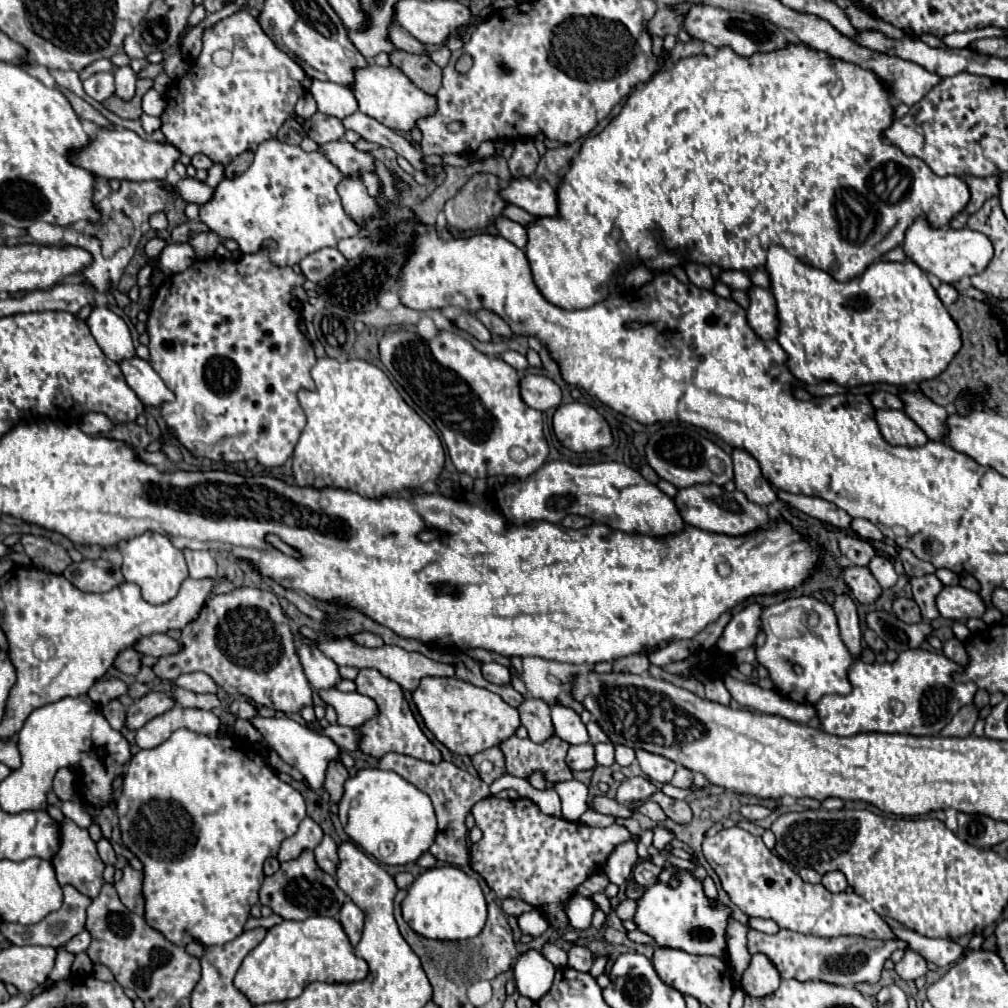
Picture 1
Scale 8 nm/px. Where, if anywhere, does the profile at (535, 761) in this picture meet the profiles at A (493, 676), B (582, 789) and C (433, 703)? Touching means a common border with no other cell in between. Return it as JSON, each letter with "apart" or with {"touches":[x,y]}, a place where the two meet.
{"A":"apart","B":{"touches":[563,781]},"C":{"touches":[505,739]}}

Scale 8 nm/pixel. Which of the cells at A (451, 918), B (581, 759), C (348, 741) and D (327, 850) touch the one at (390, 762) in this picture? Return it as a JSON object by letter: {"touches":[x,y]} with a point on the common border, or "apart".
{"A":{"touches":[452,865]},"B":"apart","C":"apart","D":"apart"}

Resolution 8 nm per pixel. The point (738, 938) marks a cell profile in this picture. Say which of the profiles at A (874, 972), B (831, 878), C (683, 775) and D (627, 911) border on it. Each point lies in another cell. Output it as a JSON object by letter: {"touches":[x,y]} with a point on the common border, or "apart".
{"A":{"touches":[747,943]},"B":"apart","C":"apart","D":"apart"}

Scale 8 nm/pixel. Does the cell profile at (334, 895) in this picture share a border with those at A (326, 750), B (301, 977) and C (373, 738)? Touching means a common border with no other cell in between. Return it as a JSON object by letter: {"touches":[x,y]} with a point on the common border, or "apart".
{"A":"apart","B":{"touches":[311,916]},"C":"apart"}

